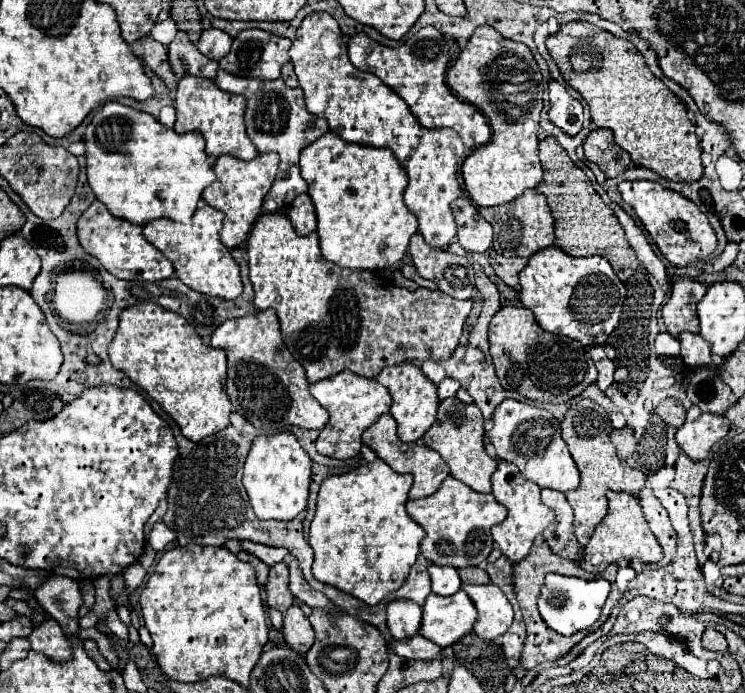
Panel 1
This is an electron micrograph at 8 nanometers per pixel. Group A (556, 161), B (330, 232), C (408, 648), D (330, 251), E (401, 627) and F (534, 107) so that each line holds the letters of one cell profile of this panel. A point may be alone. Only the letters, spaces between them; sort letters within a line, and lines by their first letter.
A
B D
C
E
F

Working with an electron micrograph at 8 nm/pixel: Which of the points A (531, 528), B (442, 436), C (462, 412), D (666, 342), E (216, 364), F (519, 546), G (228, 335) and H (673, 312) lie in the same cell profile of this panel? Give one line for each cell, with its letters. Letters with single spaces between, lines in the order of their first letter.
A F
B C
D
E
G
H

